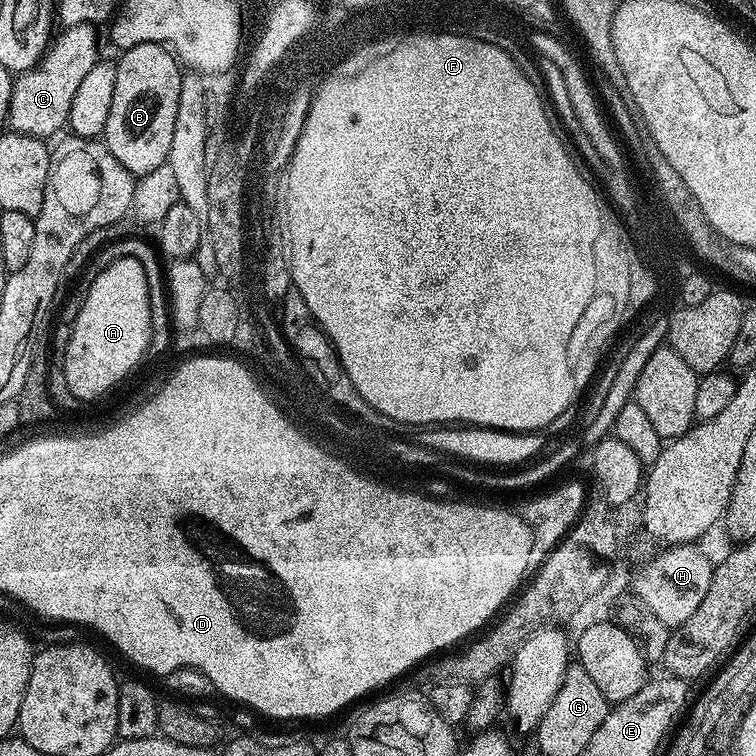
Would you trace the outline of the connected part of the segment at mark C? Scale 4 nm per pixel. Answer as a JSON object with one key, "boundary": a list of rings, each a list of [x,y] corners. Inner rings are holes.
{"boundary":[[[70,24],[61,27],[51,37],[44,56],[30,70],[19,73],[12,81],[12,93],[10,94],[10,106],[8,107],[7,127],[14,132],[21,132],[23,136],[39,136],[41,138],[55,137],[61,127],[68,123],[70,114],[70,102],[74,102],[74,93],[78,90],[82,78],[90,74],[90,70],[98,63],[96,56],[96,32],[91,24]]]}

